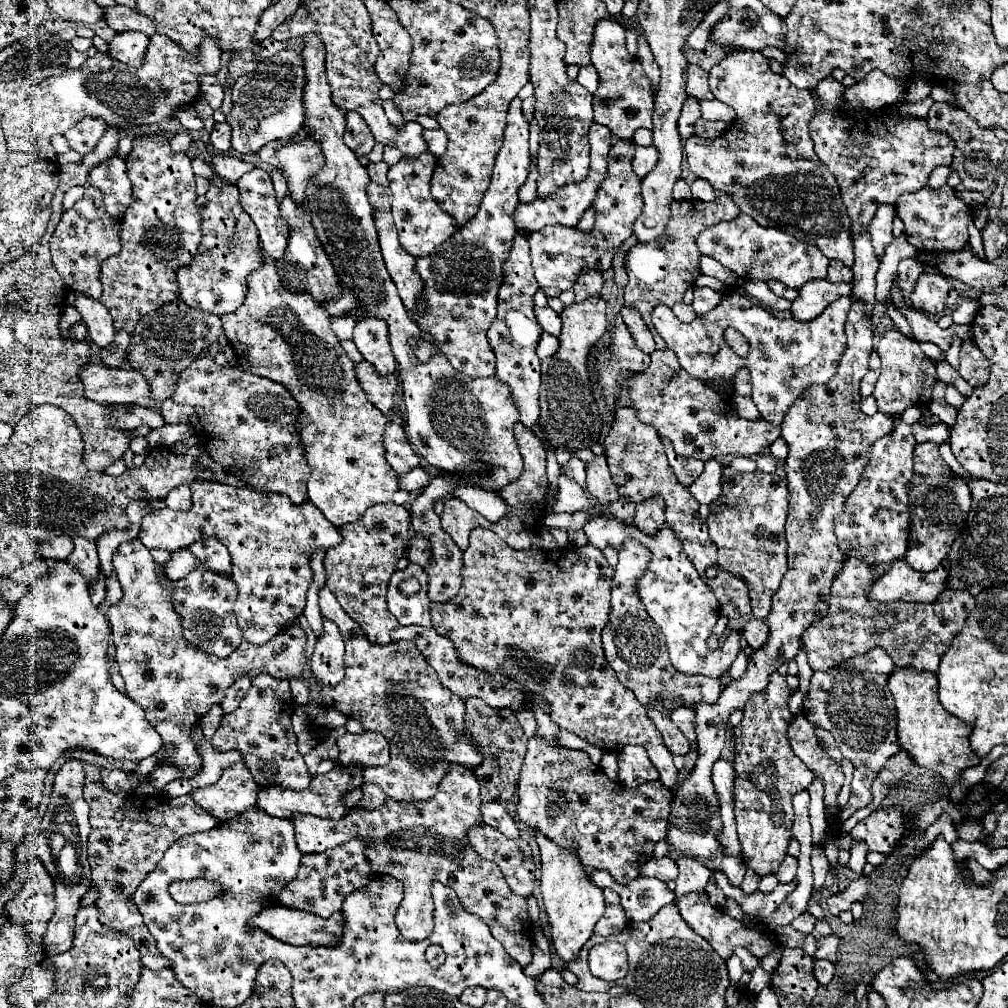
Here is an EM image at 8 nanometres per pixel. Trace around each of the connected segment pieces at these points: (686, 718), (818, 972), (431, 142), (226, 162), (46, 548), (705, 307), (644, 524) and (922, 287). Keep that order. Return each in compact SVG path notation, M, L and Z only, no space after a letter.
M680 706L680 708L672 710L672 714L670 714L670 720L680 728L680 732L682 732L690 742L696 740L696 734L694 734L694 718L696 718L694 710L692 710L692 708L686 708L686 706Z
M814 960L814 978L818 980L820 986L828 986L830 980L834 978L834 964L832 962L822 962L822 960Z
M424 130L424 140L428 142L428 148L436 158L440 158L446 152L448 138L446 138L444 130Z
M214 156L212 164L214 164L214 172L224 180L228 180L230 184L236 184L246 172L254 168L250 162L244 162L236 156Z
M58 536L58 538L52 538L52 540L46 540L42 544L42 556L44 558L54 558L54 560L66 560L68 554L72 552L72 540L66 538L66 536Z
M694 288L694 302L692 302L692 306L694 306L694 312L698 314L698 316L702 316L702 314L706 314L708 310L712 310L718 302L720 302L720 298L722 298L722 294L718 294L718 292L714 292L714 290L710 290L710 288Z
M648 498L636 506L636 526L644 534L656 534L664 526L664 502L662 498Z
M924 272L918 282L916 282L916 290L912 292L910 300L914 304L914 308L920 308L922 312L942 312L946 308L946 292L930 292L930 274Z

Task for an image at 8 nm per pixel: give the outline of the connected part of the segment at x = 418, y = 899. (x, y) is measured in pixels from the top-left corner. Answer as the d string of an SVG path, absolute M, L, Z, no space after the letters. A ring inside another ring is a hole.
M452 764L448 768L448 774L440 780L436 796L430 798L428 802L396 802L396 800L388 798L388 802L384 802L384 806L380 806L380 810L354 810L352 808L340 820L320 820L314 816L296 816L296 818L292 818L292 824L296 830L296 842L298 842L298 848L302 854L314 854L314 852L324 852L326 848L340 846L340 844L348 842L350 838L358 838L358 836L364 838L368 844L364 852L366 852L366 858L372 862L374 872L390 874L390 876L398 878L400 882L404 882L404 900L396 912L396 926L406 940L420 942L420 940L426 940L428 934L432 932L434 912L432 912L430 882L438 880L438 882L454 888L464 910L482 918L488 924L492 936L496 940L500 940L500 944L504 946L508 956L512 960L516 960L522 968L526 968L532 962L532 946L534 946L534 942L532 942L534 930L532 930L532 922L528 918L526 898L514 894L510 890L510 886L506 884L500 868L496 864L492 864L490 860L480 858L480 854L476 854L476 850L472 850L472 844L468 842L468 830L482 822L478 792L480 792L480 786L476 784L474 772L468 770L466 766Z

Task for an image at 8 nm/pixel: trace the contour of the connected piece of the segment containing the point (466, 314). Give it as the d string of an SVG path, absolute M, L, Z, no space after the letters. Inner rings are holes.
M518 96L510 102L508 126L504 130L504 142L502 142L502 148L496 156L492 180L490 180L488 190L484 192L478 214L468 224L464 224L464 228L460 228L460 232L454 234L454 238L450 238L448 242L438 246L432 254L416 260L416 272L422 276L426 290L422 296L424 298L424 318L414 318L414 322L430 338L420 340L420 342L412 340L410 344L416 346L414 352L416 352L416 356L420 356L420 362L428 360L434 350L442 350L454 368L458 368L460 372L464 372L472 378L494 376L494 354L492 354L492 348L488 346L486 330L496 318L496 296L498 296L498 288L502 284L502 262L508 258L508 250L510 250L512 238L516 234L512 212L518 206L518 190L528 176L528 164L530 164L530 154L528 154L528 128L530 128L530 124L522 114L520 102L522 100Z

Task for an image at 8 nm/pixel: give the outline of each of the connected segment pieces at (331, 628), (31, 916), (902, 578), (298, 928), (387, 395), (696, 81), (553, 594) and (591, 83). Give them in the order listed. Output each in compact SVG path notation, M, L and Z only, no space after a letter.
M324 620L324 634L316 642L312 656L312 672L320 676L324 684L336 686L344 678L344 640L334 622Z
M32 856L26 864L28 880L22 890L6 904L6 912L16 922L48 922L54 914L54 898L52 898L52 876L44 868L44 864Z
M904 560L892 562L868 590L868 600L876 602L934 602L946 588L948 568L940 564L932 572L912 570Z
M274 904L268 906L266 910L262 910L262 914L252 918L252 926L272 934L274 938L288 942L288 944L296 944L296 946L336 946L336 942L340 942L342 932L344 932L344 912L336 912L330 918L320 918L318 914L306 914L302 910L294 910L294 908L286 908L282 904Z
M366 360L356 364L356 376L368 400L376 408L380 408L384 416L390 416L394 408L394 392L398 388L398 376L396 374L388 374L388 376L376 374L376 368Z
M688 66L688 94L698 100L714 100L708 86L708 72L698 66Z
M472 530L470 546L462 554L462 588L450 602L430 604L432 628L454 642L458 658L464 664L488 670L488 674L500 678L500 682L504 682L504 678L516 678L526 694L542 696L550 706L552 722L562 730L610 752L620 752L628 744L644 746L652 764L660 772L664 786L674 788L678 784L678 770L662 734L656 730L638 698L618 682L614 670L604 658L602 630L608 622L614 570L608 566L604 554L592 544L580 548L570 544L568 548L556 550L512 550L492 530Z
M590 64L590 66L586 66L586 68L580 68L578 82L594 94L594 92L596 92L596 88L598 88L598 72L596 72L596 68L594 68L592 64Z

